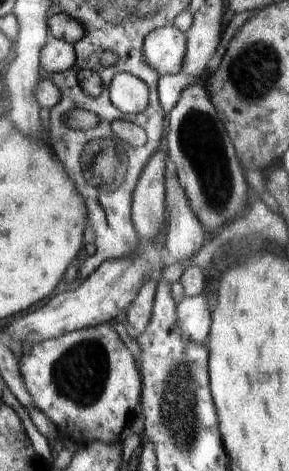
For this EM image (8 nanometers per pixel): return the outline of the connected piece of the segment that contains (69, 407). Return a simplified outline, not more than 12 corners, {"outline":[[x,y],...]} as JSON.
{"outline":[[111,323],[35,343],[34,406],[78,447],[115,443],[142,376]]}

